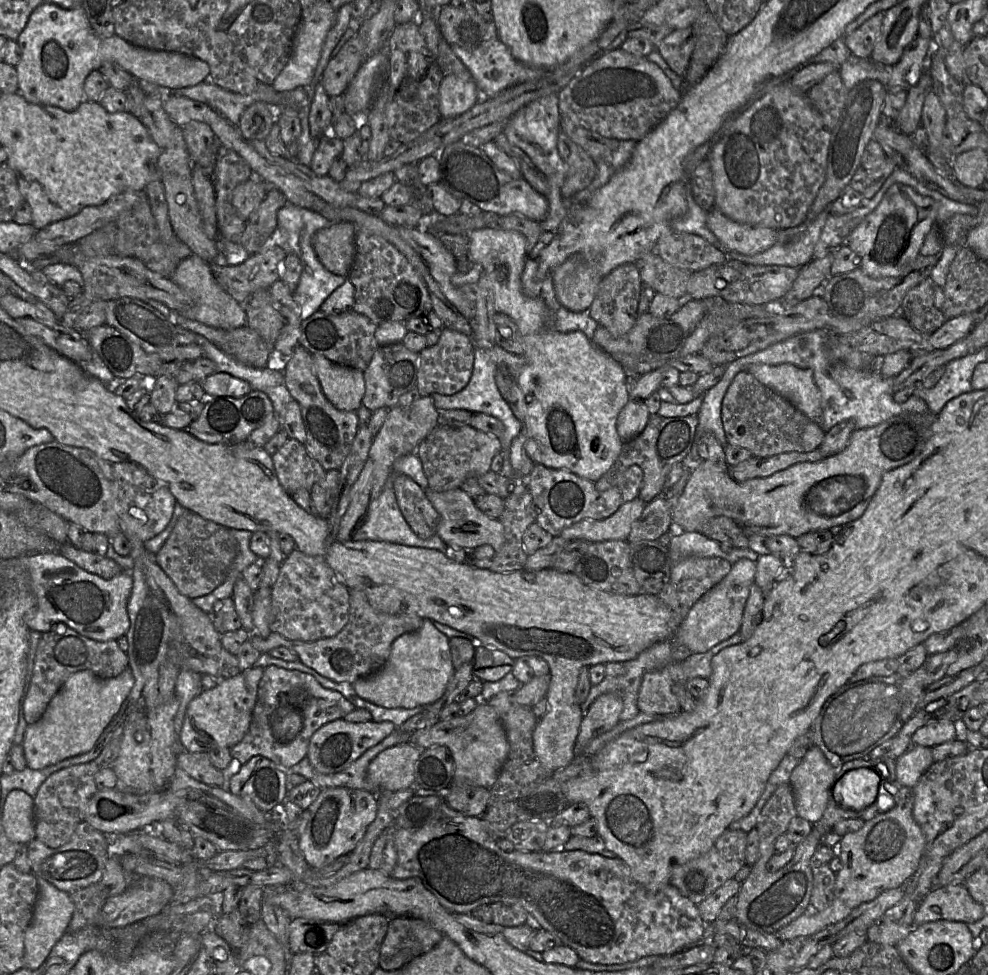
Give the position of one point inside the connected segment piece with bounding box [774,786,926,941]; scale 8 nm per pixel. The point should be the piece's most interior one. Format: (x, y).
(883, 854)

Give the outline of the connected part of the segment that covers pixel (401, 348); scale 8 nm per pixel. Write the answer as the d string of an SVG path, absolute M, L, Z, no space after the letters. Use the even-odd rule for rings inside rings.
M402 343L378 347L368 367L363 371L365 394L362 406L371 412L382 407L396 406L399 398L416 387L419 353L407 349Z

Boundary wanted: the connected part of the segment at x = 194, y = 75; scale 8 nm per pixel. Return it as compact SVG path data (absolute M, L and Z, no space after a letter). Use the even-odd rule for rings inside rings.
M42 4L29 16L16 40L21 54L15 66L18 93L33 104L75 110L84 98L84 81L90 72L100 70L105 62L114 62L137 80L180 89L209 79L210 67L205 61L177 52L139 47L114 35L101 37L91 28L81 6L64 9L55 4Z

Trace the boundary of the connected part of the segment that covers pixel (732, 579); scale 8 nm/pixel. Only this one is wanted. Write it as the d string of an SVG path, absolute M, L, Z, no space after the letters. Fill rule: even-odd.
M741 558L732 566L726 577L704 594L690 609L680 624L674 640L692 654L705 653L717 644L735 635L741 626L744 608L756 574L756 562Z

